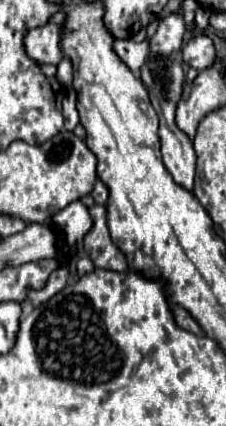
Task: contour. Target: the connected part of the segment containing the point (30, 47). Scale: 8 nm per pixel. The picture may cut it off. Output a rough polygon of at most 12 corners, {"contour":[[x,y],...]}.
{"contour":[[56,23],[32,29],[26,53],[40,65],[64,59],[64,27]]}

